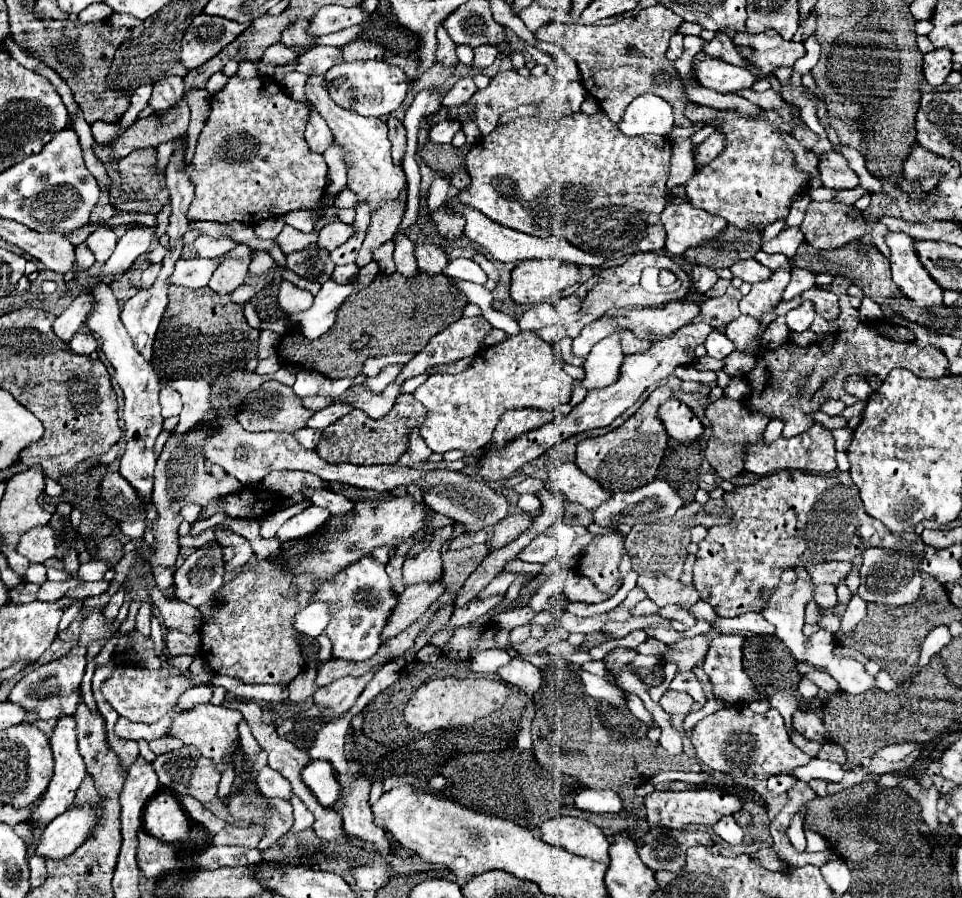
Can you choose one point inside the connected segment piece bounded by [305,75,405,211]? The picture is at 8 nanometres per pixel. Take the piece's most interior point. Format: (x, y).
(372, 175)

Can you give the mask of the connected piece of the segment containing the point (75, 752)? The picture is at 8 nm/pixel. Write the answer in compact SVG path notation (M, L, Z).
M59 715L57 719L57 725L49 737L49 745L51 745L51 751L53 751L53 759L55 759L55 773L53 773L53 779L47 787L47 791L43 793L41 797L41 803L39 803L39 809L35 811L35 815L31 817L33 823L51 823L57 815L65 813L73 799L75 799L75 793L83 781L83 777L87 775L85 771L85 763L83 763L83 757L79 755L79 745L77 745L77 723L75 723L75 717L69 717L69 715Z

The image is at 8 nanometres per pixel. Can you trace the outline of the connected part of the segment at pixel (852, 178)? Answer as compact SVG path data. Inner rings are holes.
M837 151L819 155L817 173L827 189L853 189L859 185L859 177L849 169L847 159Z

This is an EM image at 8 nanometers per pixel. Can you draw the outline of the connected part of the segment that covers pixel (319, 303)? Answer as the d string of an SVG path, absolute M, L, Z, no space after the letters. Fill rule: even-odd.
M371 261L369 265L361 268L354 283L341 285L333 279L327 279L321 287L321 291L315 295L313 305L303 311L303 313L293 313L291 321L295 323L295 327L309 339L317 339L323 333L327 333L331 329L331 325L335 323L335 313L339 309L339 305L351 295L355 293L359 287L368 285L369 281L377 275L379 267L375 261Z

